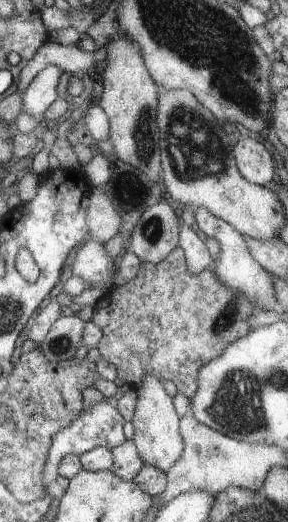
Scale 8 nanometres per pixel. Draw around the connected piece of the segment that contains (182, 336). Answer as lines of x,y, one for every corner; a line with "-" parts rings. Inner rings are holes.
176,247
175,250
167,256
167,258
159,263
152,264
149,262
140,262
138,273
134,279
130,279
130,281
126,281
126,283
122,283
120,286
112,286
107,289
106,293
100,297
96,303
94,303
90,322
94,323
96,327
100,327
101,337
95,347
98,349
98,353
100,353
100,359
104,359
116,368
116,377
119,383
126,383
135,390
140,387
140,383
142,383
144,375
152,375
152,377
156,377
156,379
160,381
162,381
162,379
171,381
176,387
177,393
184,395
186,399
190,399
198,390
199,371
204,366
207,366
212,359
215,359
223,354
226,348
231,346
236,339
244,337
248,331
252,331
252,329
254,329
247,323
247,318
254,313
257,313
254,303
250,303
250,301
248,301
242,293
232,291
230,287
222,285
222,283
216,279
216,273
214,273
214,259
211,259
206,269
202,269
200,273
196,273
196,275
194,275
194,273
190,273
190,271
188,271
188,267
186,267
186,259
184,258
182,249

